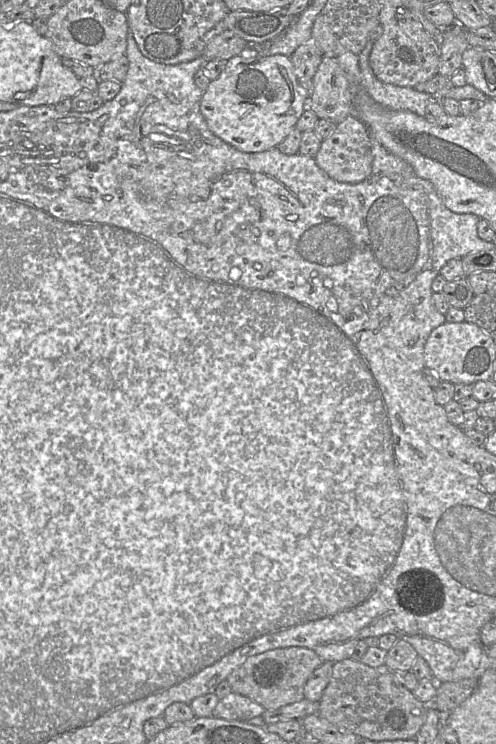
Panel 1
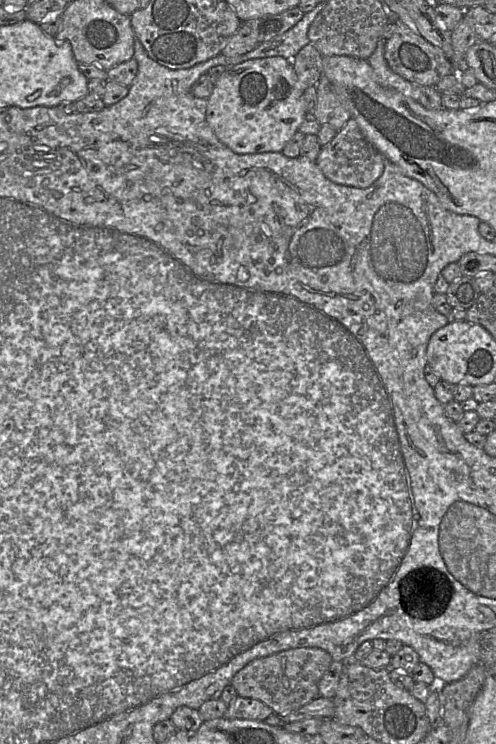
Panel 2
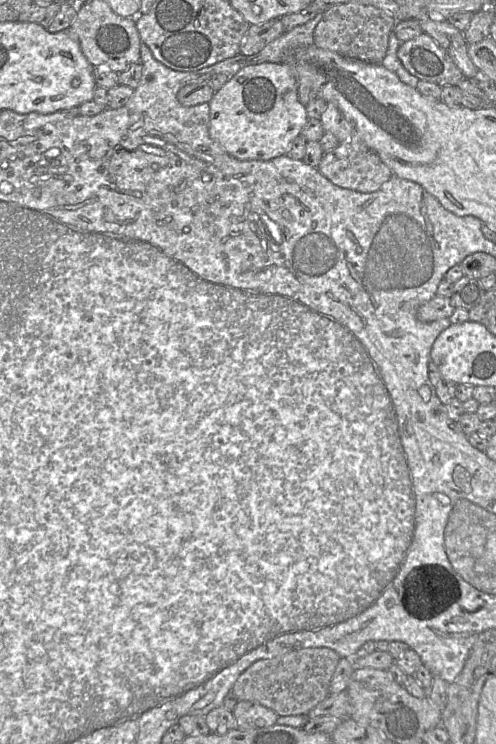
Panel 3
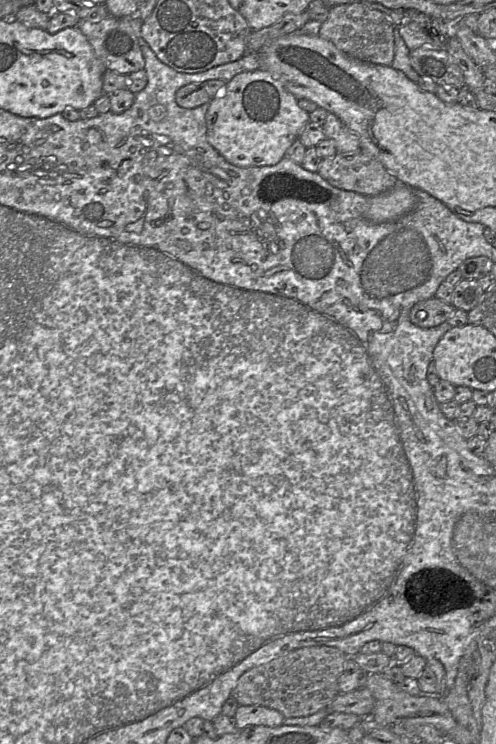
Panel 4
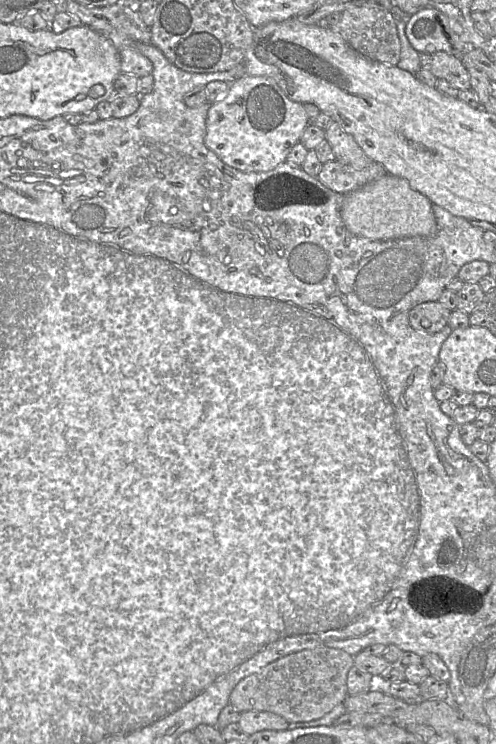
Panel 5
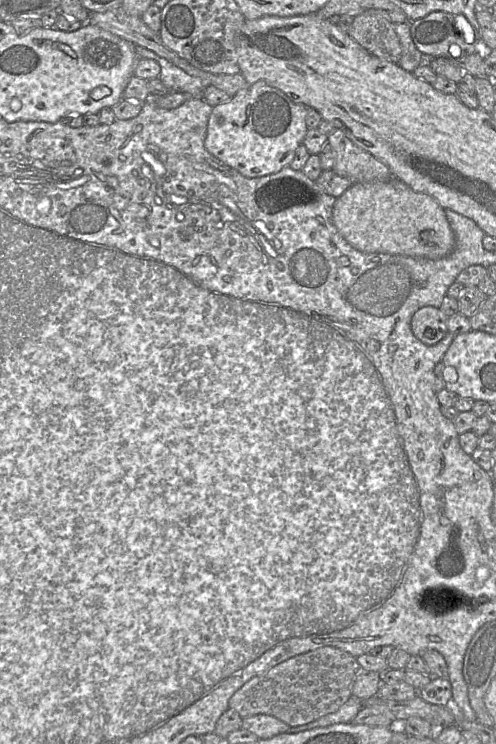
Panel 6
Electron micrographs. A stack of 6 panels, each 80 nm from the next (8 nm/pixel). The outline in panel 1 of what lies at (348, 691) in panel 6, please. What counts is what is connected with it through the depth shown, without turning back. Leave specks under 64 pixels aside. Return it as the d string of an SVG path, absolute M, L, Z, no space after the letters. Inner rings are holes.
M288 647L268 650L249 657L227 678L233 692L247 696L265 709L277 709L305 698L305 685L316 668L324 661L312 649Z

